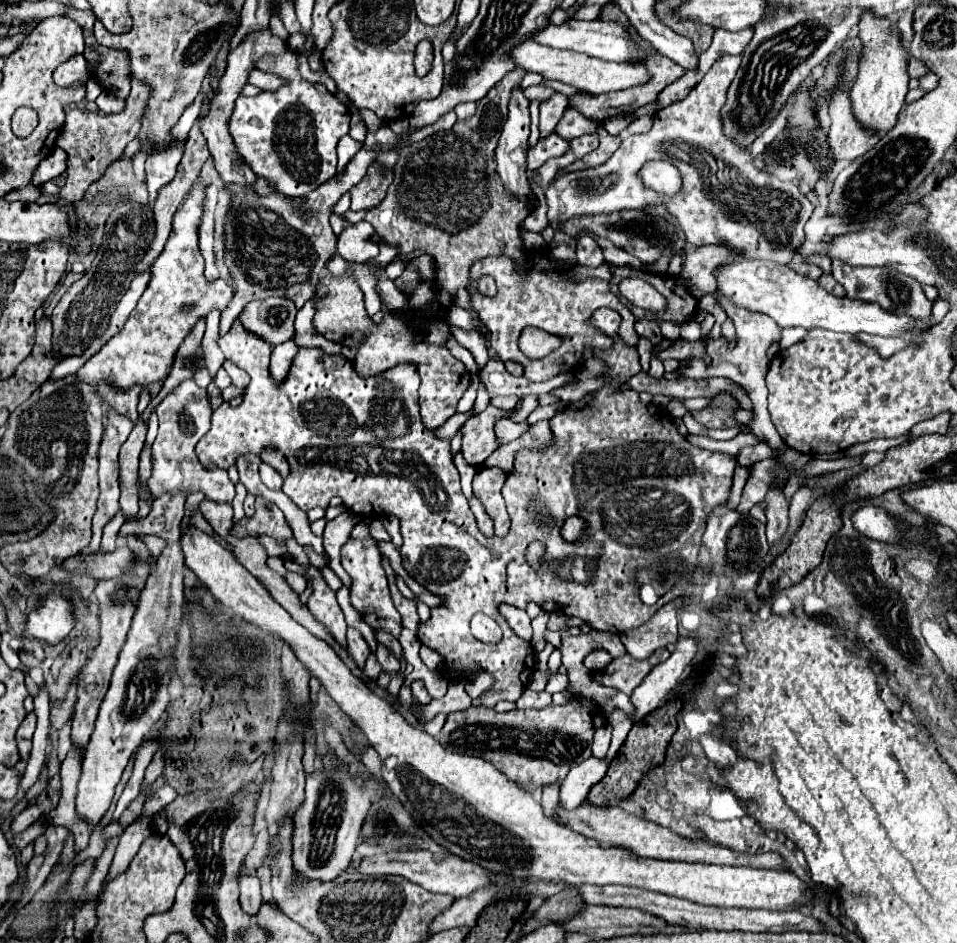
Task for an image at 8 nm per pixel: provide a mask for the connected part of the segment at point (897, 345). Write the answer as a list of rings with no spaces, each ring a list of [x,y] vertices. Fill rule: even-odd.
[[[858,333],[856,339],[872,349],[876,349],[884,359],[894,355],[896,351],[902,351],[906,347],[912,347],[910,343],[910,335],[906,337],[866,337],[866,333]]]

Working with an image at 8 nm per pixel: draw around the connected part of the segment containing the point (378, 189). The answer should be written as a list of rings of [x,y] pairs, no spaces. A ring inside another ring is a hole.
[[[380,163],[370,165],[368,175],[358,185],[354,185],[354,189],[350,189],[350,195],[352,195],[350,209],[360,211],[360,209],[376,207],[386,197],[386,189],[390,183],[392,183],[392,169],[382,173]]]

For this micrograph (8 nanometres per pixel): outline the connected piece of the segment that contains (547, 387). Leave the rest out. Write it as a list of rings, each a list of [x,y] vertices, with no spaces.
[[[500,357],[490,359],[480,371],[480,380],[488,387],[490,398],[496,395],[540,395],[548,393],[553,389],[562,387],[566,382],[570,382],[575,377],[573,373],[560,373],[556,377],[545,382],[530,382],[525,377],[514,377],[508,375],[504,369],[504,363]]]

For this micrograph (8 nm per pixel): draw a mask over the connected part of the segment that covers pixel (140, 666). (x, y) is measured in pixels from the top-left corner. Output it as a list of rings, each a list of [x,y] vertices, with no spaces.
[[[164,495],[158,497],[152,505],[152,511],[142,517],[142,521],[132,519],[122,525],[116,550],[110,555],[96,553],[96,555],[76,555],[64,563],[64,569],[86,575],[92,579],[116,579],[124,577],[128,571],[134,569],[134,555],[127,546],[125,535],[144,533],[156,535],[168,541],[168,547],[158,557],[156,571],[148,577],[144,593],[140,593],[140,601],[136,607],[136,615],[132,619],[132,627],[128,631],[128,639],[120,651],[118,663],[114,667],[114,675],[106,697],[100,705],[100,713],[94,725],[94,733],[88,741],[84,763],[82,763],[82,777],[78,783],[78,797],[76,809],[78,813],[88,819],[90,823],[98,823],[106,809],[110,807],[114,787],[118,785],[124,767],[128,765],[132,753],[140,747],[144,735],[158,723],[164,715],[166,705],[170,703],[168,685],[176,671],[176,643],[178,643],[178,629],[182,623],[182,605],[184,605],[184,557],[180,549],[180,519],[184,517],[184,501],[186,495]]]

